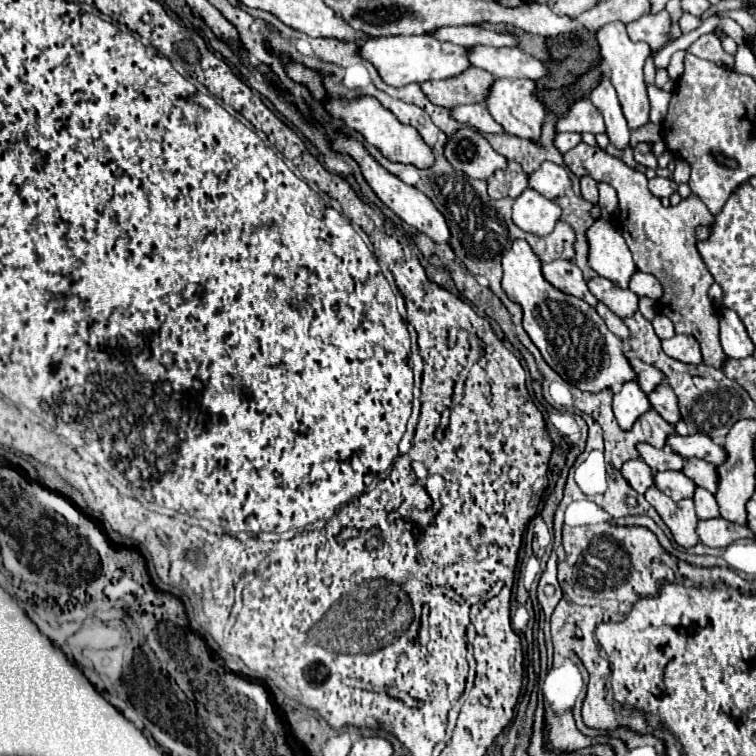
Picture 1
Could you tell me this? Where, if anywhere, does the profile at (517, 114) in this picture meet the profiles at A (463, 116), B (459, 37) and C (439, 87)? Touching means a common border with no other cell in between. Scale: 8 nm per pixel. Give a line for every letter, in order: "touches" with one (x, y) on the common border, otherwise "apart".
A: touches (493, 118)
B: apart
C: touches (488, 89)

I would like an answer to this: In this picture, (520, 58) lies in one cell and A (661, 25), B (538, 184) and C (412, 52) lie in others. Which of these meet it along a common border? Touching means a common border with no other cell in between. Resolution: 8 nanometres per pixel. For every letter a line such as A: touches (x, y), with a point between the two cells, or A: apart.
A: apart
B: apart
C: touches (467, 56)

